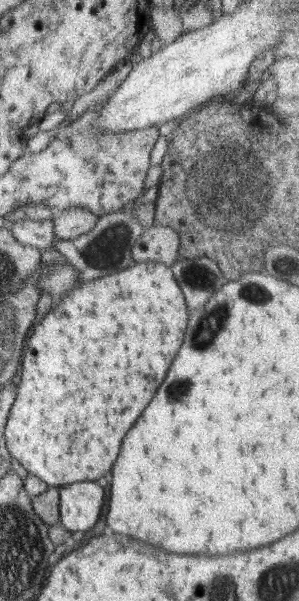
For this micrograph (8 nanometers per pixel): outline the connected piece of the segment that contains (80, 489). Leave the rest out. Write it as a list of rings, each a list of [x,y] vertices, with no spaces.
[[[83,481],[59,488],[60,524],[70,532],[87,532],[99,520],[105,492],[95,481]]]

